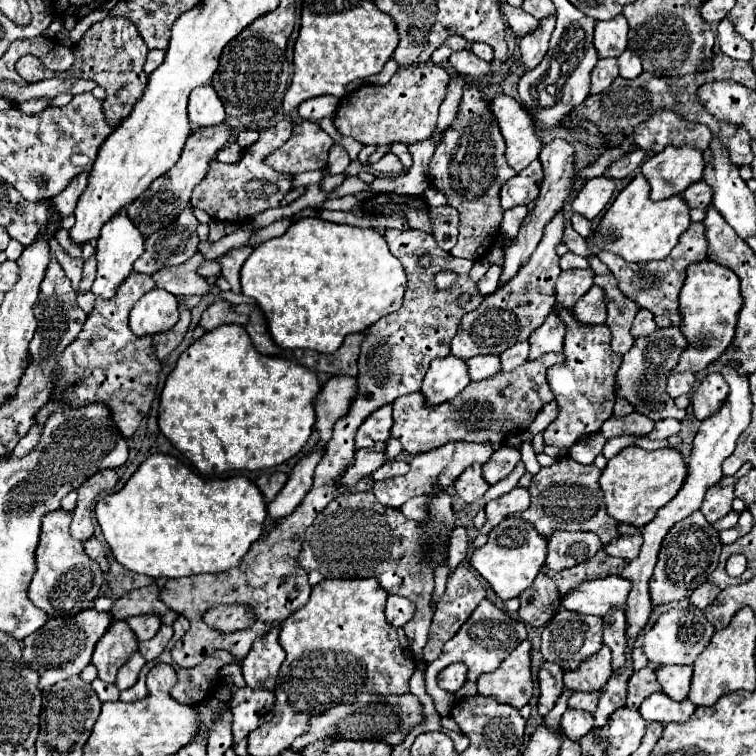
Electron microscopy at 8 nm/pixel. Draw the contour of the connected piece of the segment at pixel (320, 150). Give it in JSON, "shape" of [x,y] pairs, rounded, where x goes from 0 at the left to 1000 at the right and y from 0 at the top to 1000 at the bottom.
{"shape":[[[399,159],[389,164],[386,180],[376,193],[362,198],[349,214],[365,228],[394,230],[410,225],[431,225],[434,198],[442,185],[418,164]]]}

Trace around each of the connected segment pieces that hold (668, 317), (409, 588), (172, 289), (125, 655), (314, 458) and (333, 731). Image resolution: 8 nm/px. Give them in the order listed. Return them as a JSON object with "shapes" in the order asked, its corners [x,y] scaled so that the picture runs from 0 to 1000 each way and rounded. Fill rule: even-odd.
{"shapes":[[[[921,294],[913,296],[913,304],[902,310],[897,325],[886,333],[886,341],[876,347],[849,347],[849,349],[836,349],[817,336],[810,333],[794,333],[791,341],[804,352],[804,357],[812,362],[817,370],[817,381],[823,384],[825,392],[839,397],[847,407],[854,407],[865,415],[865,426],[870,434],[884,434],[884,431],[897,431],[899,429],[899,413],[897,413],[897,389],[907,368],[907,354],[918,347],[929,347],[934,341],[934,310],[931,310],[931,296]]],[[[489,648],[474,653],[458,651],[444,656],[405,701],[394,746],[402,754],[421,754],[429,765],[497,765],[513,786],[542,791],[550,799],[550,812],[534,833],[548,868],[556,873],[574,810],[569,802],[574,757],[571,749],[561,743],[566,735],[566,717],[558,704],[553,690],[537,685],[524,672],[505,669]]],[[[257,336],[257,341],[251,341],[251,347],[243,347],[241,352],[228,352],[228,354],[212,357],[201,368],[209,381],[214,381],[230,392],[251,392],[251,389],[270,392],[278,384],[283,386],[283,381],[275,378],[275,373],[270,368],[265,368],[259,360],[267,347],[270,347],[270,341],[265,336]]],[[[153,820],[151,828],[130,847],[130,854],[122,868],[122,878],[130,884],[130,897],[151,905],[156,886],[164,876],[183,862],[183,847],[172,828],[161,820]]],[[[423,593],[423,595],[413,598],[410,603],[402,603],[394,608],[394,614],[384,624],[384,632],[381,632],[378,643],[373,646],[373,651],[368,651],[368,656],[354,667],[354,683],[360,688],[370,688],[376,683],[384,683],[389,677],[389,672],[399,664],[399,659],[413,646],[415,619],[426,603],[429,603],[429,595]]],[[[476,918],[468,931],[458,931],[458,937],[437,937],[434,942],[423,944],[421,950],[410,950],[410,963],[405,971],[392,976],[386,981],[386,992],[397,995],[407,984],[418,981],[426,974],[452,974],[468,976],[468,979],[505,979],[516,984],[519,989],[526,987],[537,971],[558,955],[558,931],[548,918],[532,918],[532,921],[503,921],[503,918]]]]}

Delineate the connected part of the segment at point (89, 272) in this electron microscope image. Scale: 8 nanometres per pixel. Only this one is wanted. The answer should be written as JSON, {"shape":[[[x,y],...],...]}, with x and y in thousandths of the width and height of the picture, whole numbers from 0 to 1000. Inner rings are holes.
{"shape":[[[124,339],[119,344],[114,344],[111,349],[111,365],[108,365],[108,373],[106,373],[106,384],[108,386],[116,386],[122,381],[122,373],[127,368],[127,347],[124,347]]]}

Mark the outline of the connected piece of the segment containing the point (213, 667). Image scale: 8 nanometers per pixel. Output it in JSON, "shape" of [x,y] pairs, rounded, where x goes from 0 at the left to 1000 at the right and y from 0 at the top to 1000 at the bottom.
{"shape":[[[288,860],[283,865],[278,865],[267,878],[262,878],[259,884],[238,884],[233,881],[233,892],[235,892],[235,902],[233,907],[225,913],[225,921],[238,929],[238,931],[251,931],[259,934],[270,926],[275,926],[280,921],[280,899],[288,897],[291,884],[302,881],[310,876],[310,868],[299,860]]]}

